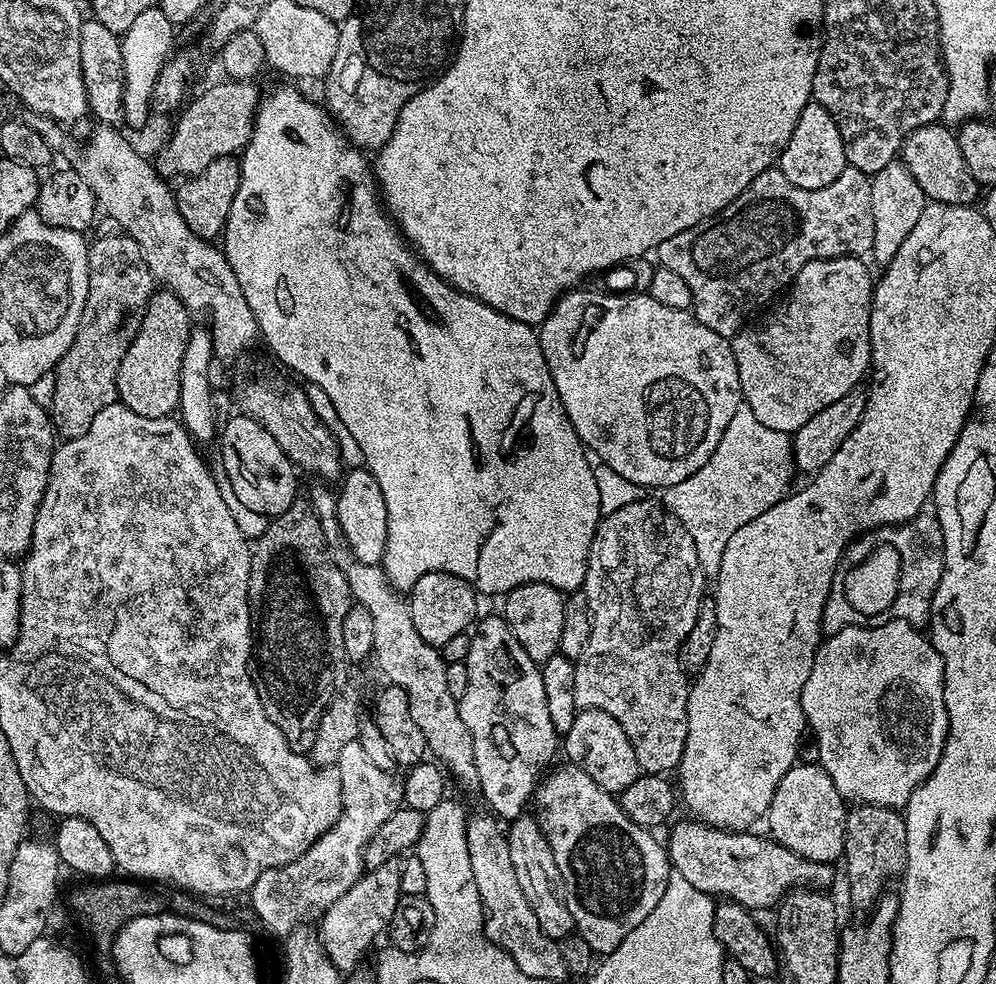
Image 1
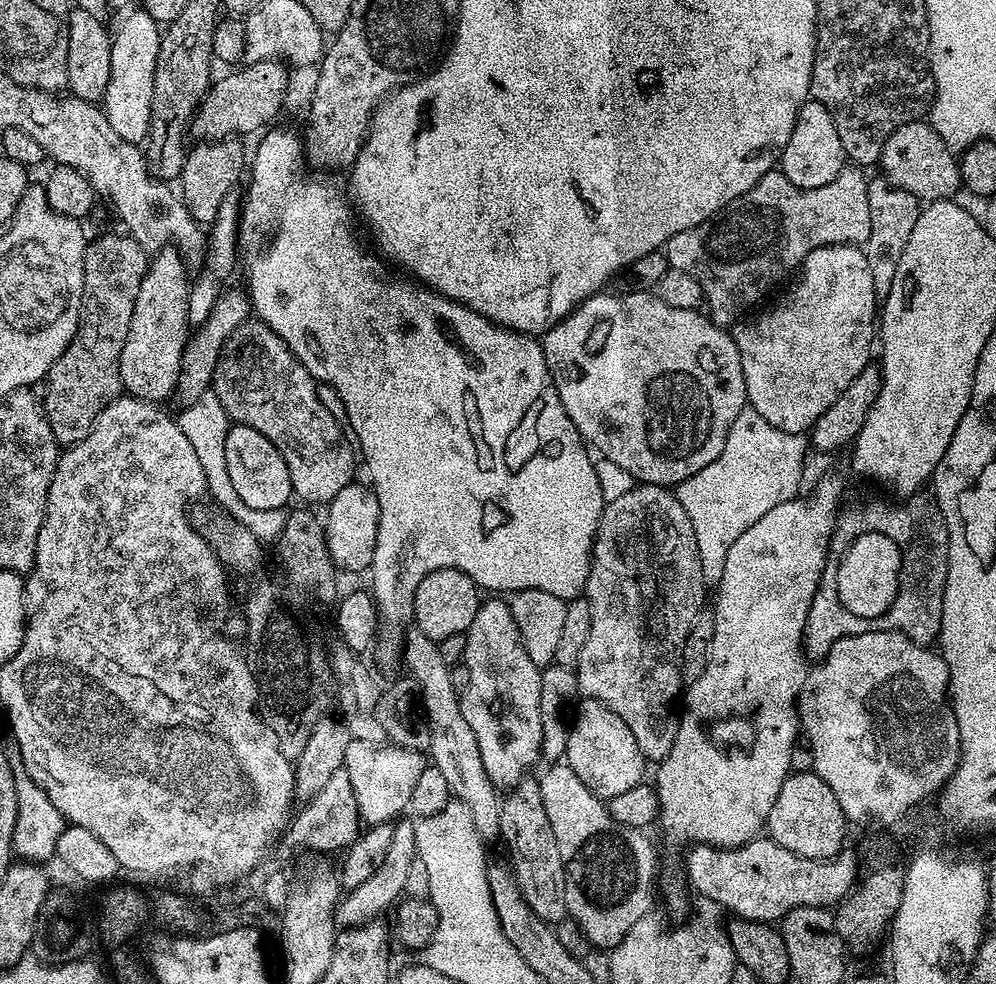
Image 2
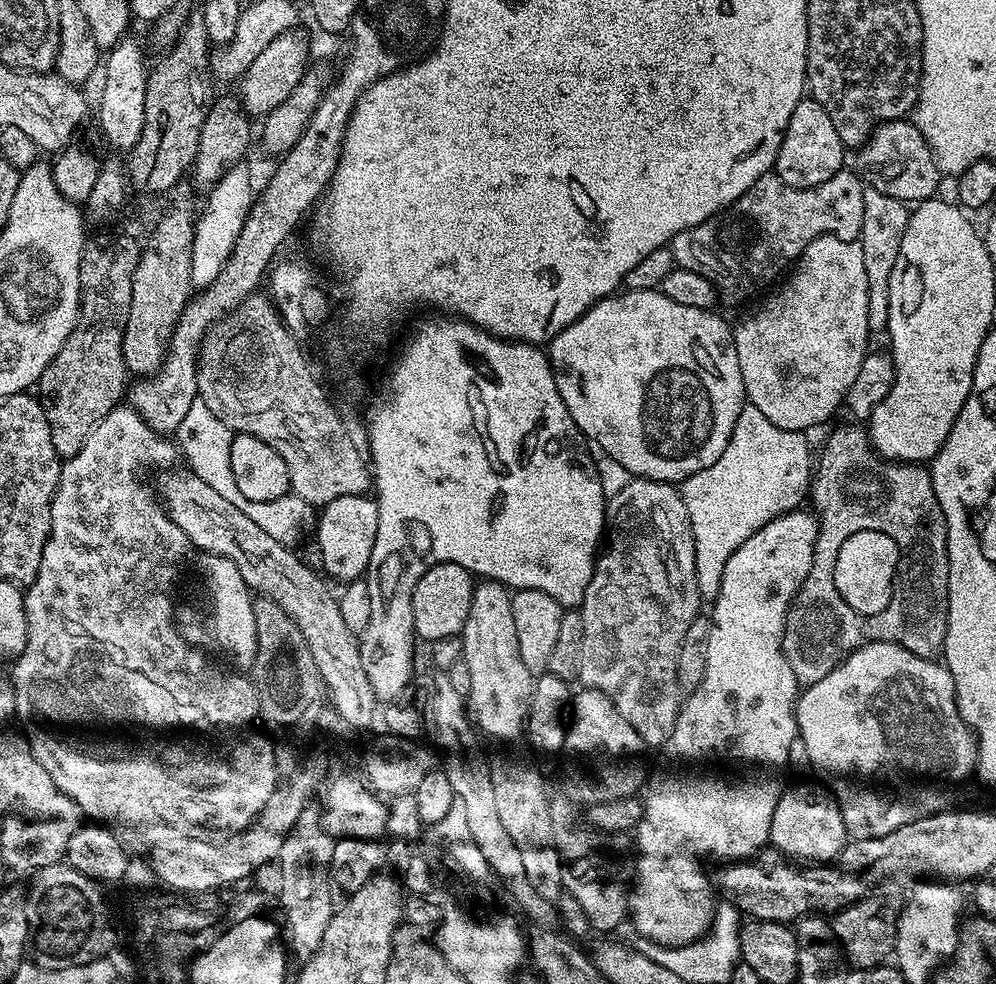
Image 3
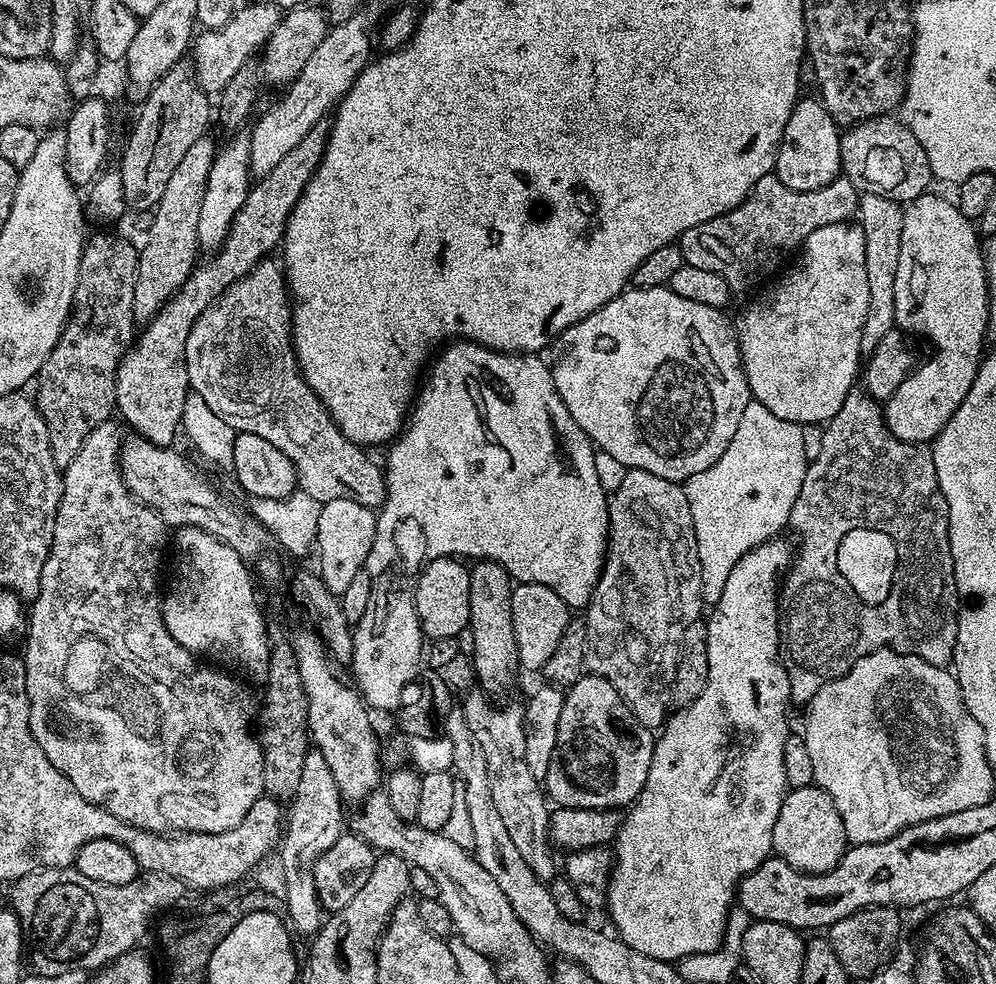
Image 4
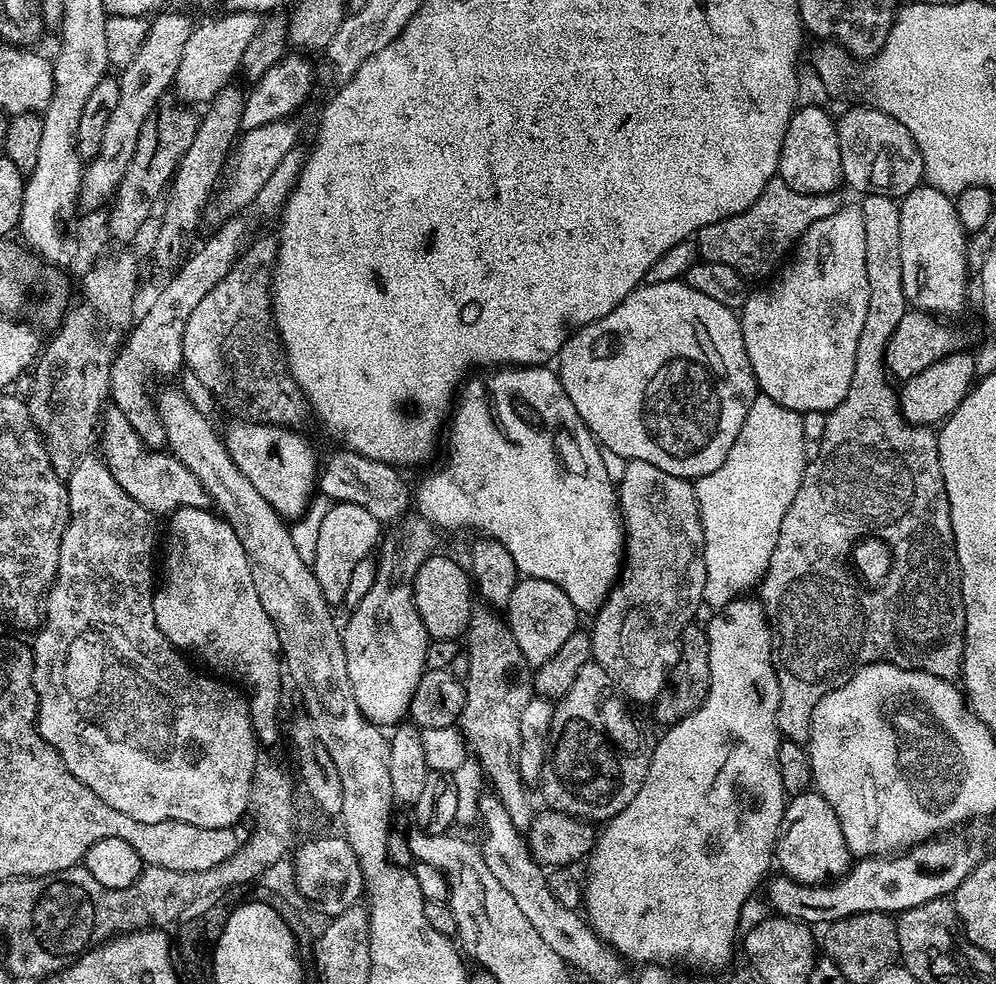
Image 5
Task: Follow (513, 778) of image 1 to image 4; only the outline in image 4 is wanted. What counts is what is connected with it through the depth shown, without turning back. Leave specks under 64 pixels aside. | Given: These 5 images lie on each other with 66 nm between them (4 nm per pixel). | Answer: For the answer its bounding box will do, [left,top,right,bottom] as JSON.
[470,560,520,698]

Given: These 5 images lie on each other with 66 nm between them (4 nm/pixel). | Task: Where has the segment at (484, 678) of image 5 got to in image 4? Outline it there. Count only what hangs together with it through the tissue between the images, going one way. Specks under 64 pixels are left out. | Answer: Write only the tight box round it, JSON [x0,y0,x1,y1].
[462,690,558,881]

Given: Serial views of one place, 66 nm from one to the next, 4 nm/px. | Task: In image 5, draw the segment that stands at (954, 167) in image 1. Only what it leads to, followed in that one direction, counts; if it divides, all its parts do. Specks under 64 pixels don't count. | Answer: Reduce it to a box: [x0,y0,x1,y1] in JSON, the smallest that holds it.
[836,106,924,198]

